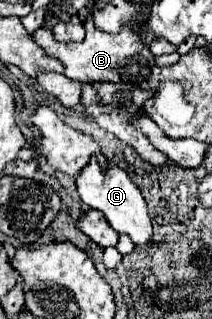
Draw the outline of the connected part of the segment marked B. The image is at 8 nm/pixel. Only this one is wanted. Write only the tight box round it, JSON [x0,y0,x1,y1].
[32,16,154,84]

